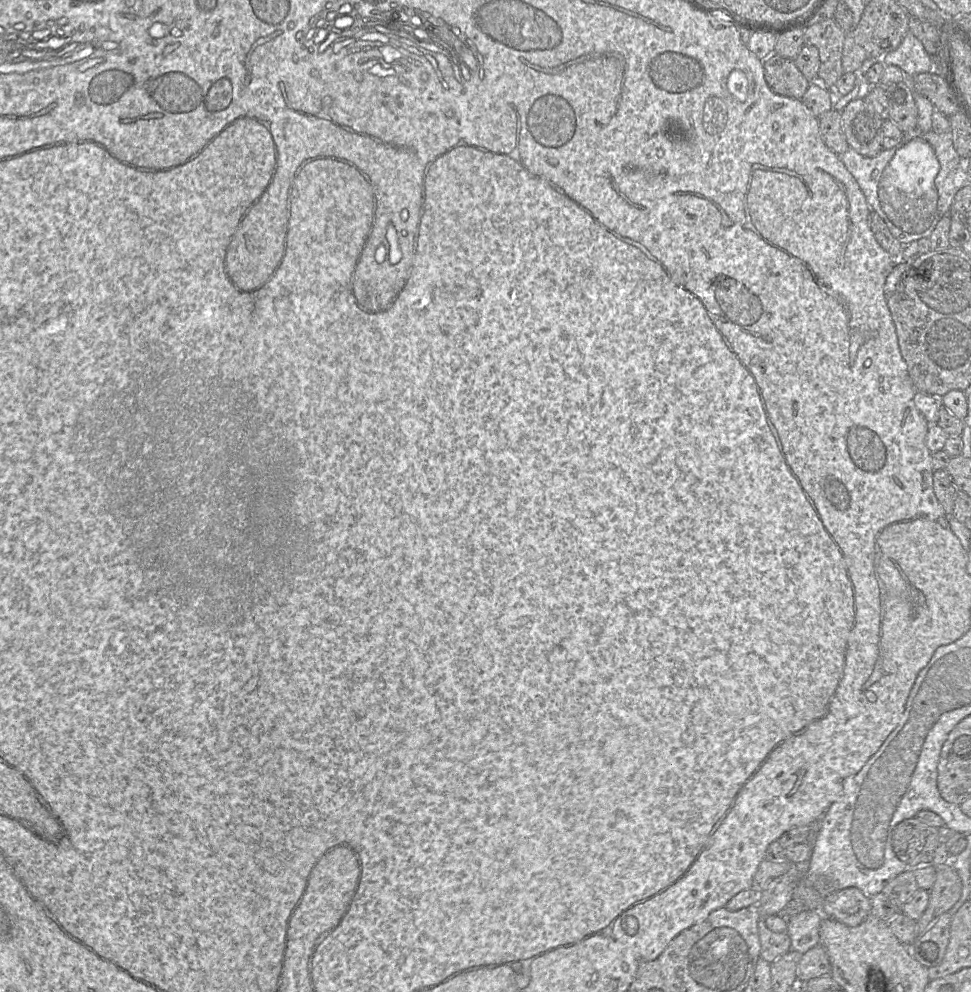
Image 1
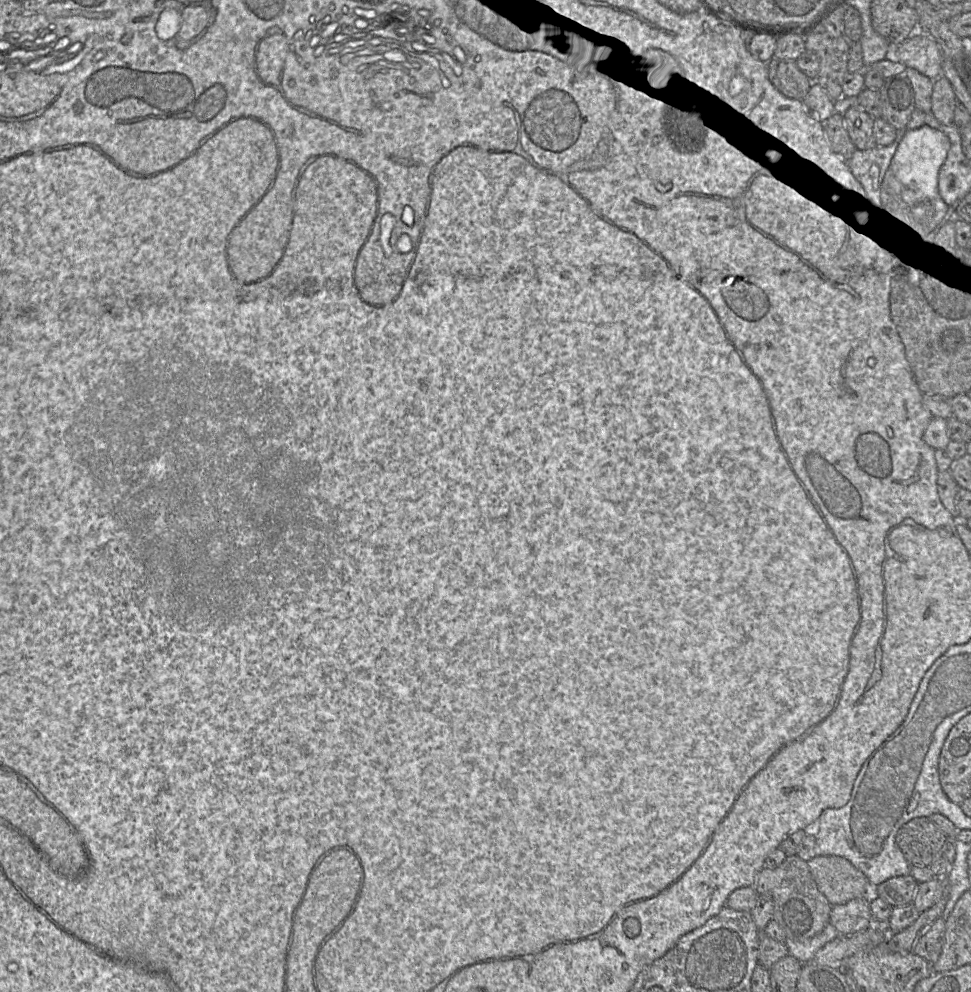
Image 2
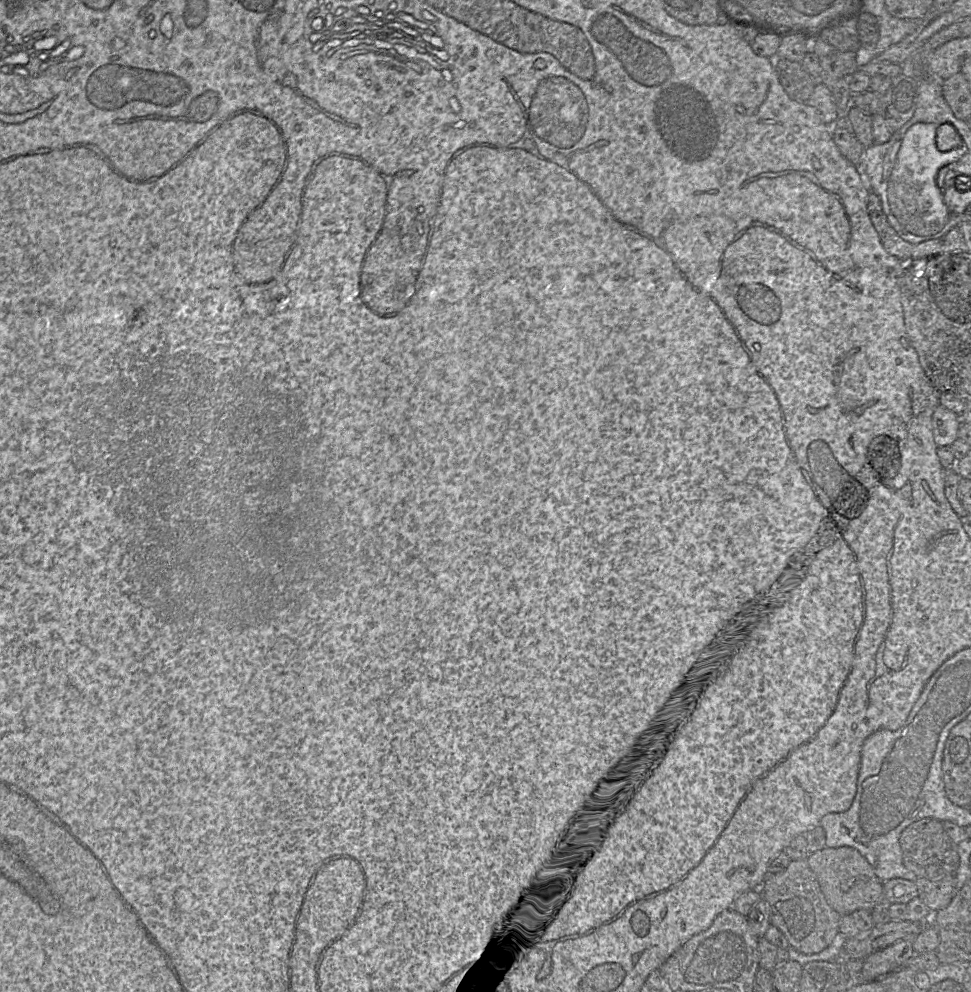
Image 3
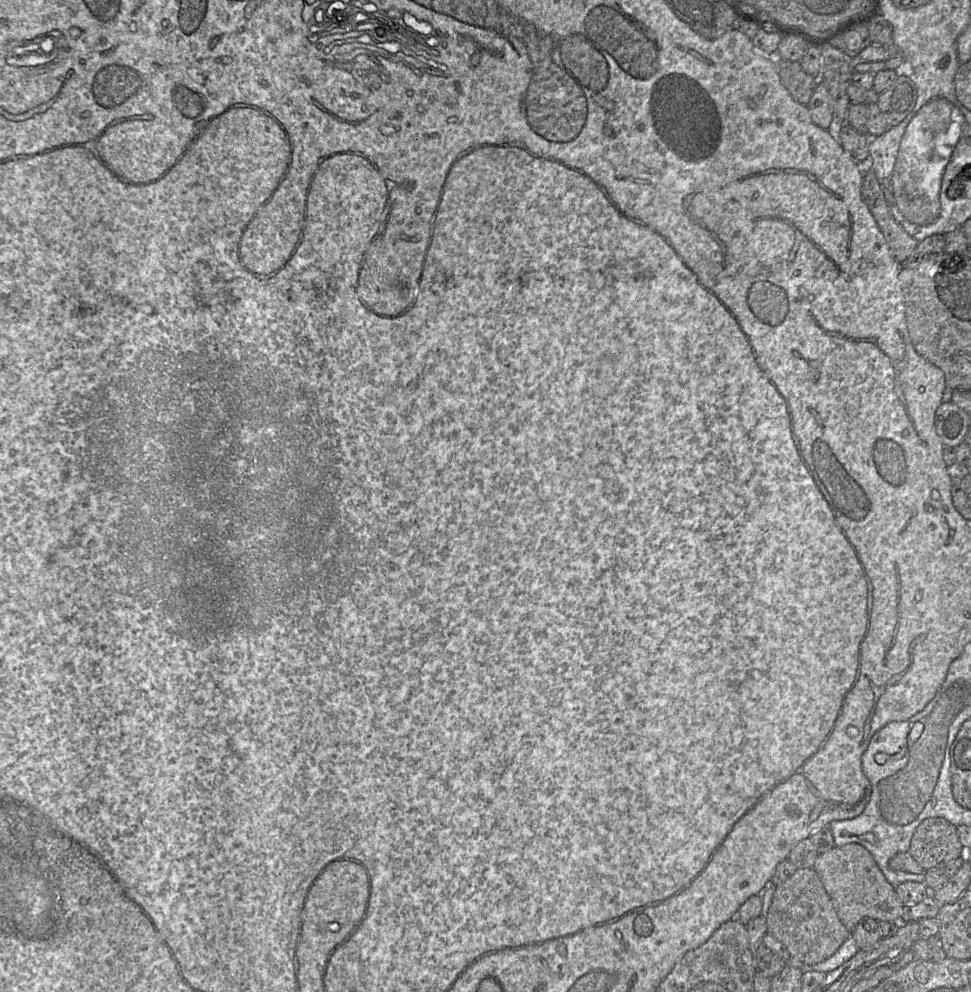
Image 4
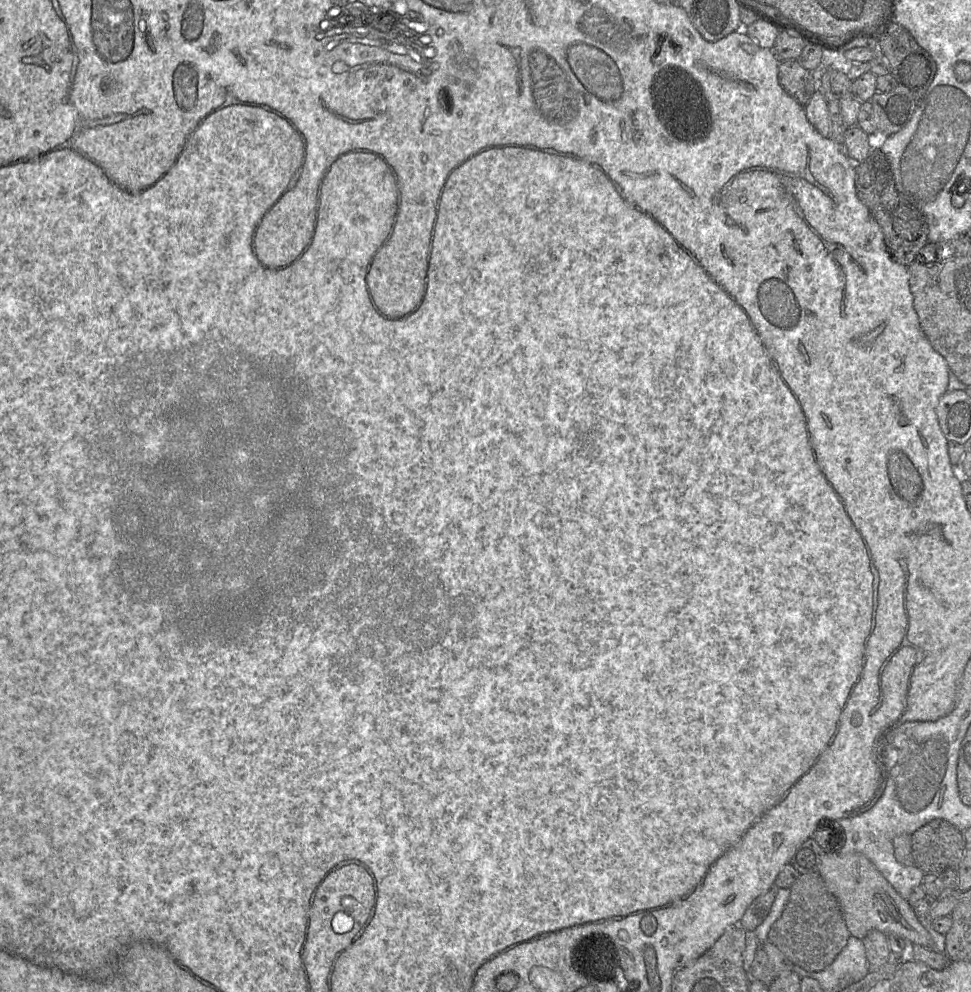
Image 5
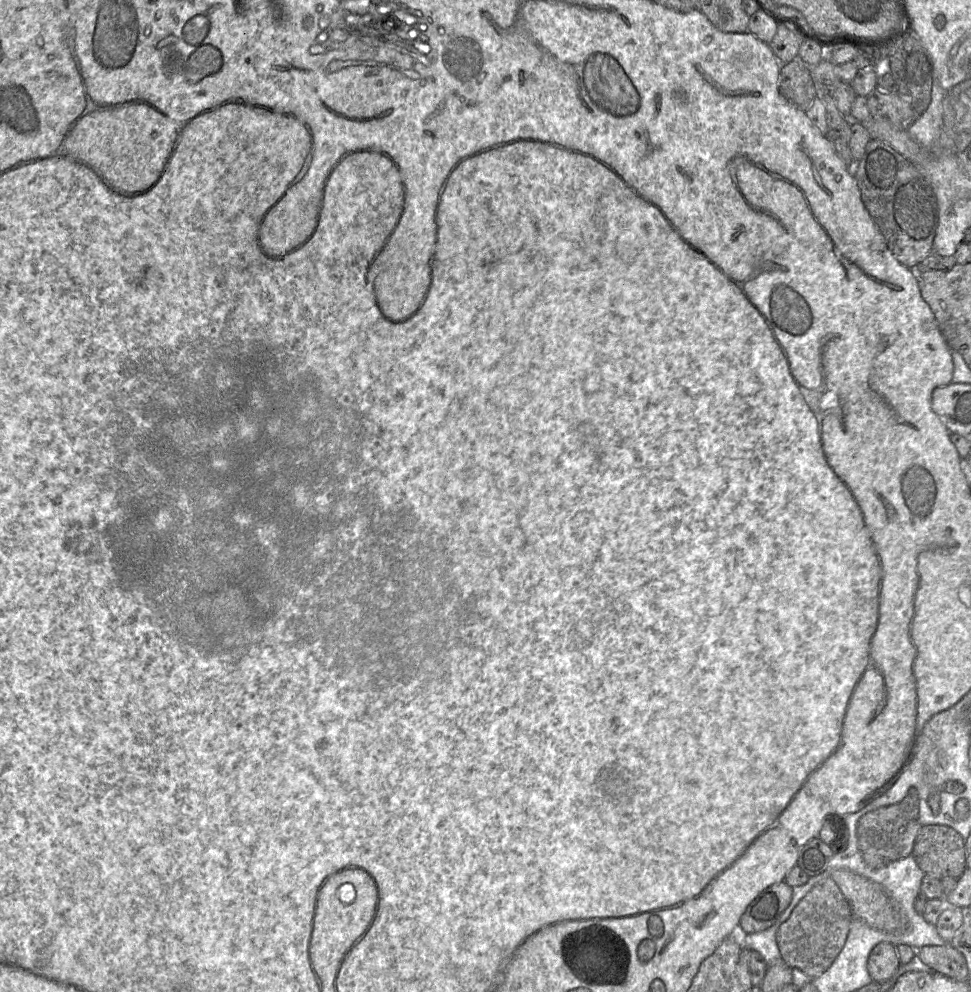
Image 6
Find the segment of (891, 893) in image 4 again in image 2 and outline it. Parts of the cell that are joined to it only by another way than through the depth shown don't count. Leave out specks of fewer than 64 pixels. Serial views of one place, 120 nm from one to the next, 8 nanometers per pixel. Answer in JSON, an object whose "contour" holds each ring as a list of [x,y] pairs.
{"contour":[[[815,856],[807,861],[818,889],[831,905],[844,904],[855,898],[870,898],[874,888],[867,877],[841,856]]]}

